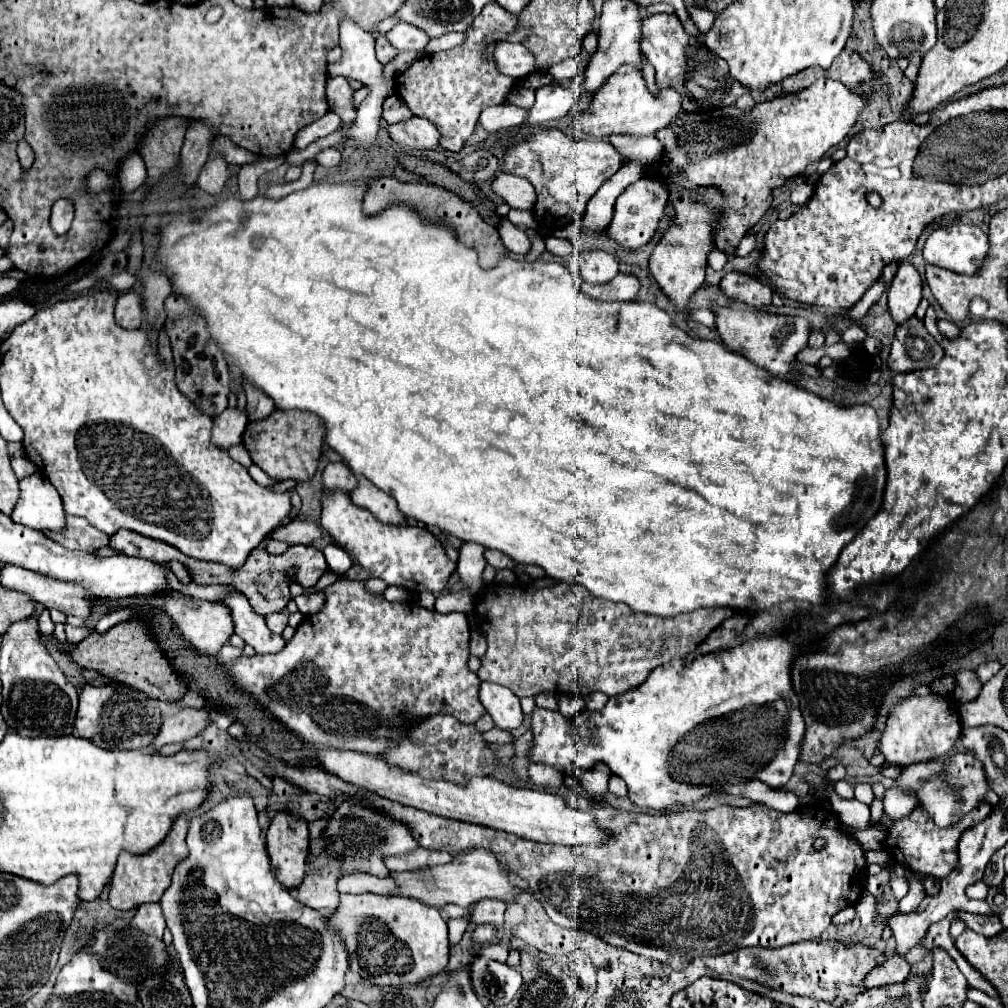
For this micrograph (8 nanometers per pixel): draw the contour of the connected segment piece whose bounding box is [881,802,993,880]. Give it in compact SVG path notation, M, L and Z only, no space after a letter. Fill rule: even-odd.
M983 802L977 810L973 810L969 816L965 816L965 820L957 822L953 828L945 828L945 830L939 830L933 820L929 820L929 816L925 816L925 812L921 812L921 808L913 810L911 816L903 818L903 820L897 820L897 822L891 822L887 816L881 818L881 822L889 828L889 836L887 836L887 850L895 856L895 860L899 864L903 864L905 868L917 872L917 874L923 874L923 876L933 876L933 878L945 878L949 872L955 870L957 862L959 862L959 852L957 852L957 844L959 844L959 838L961 834L975 826L979 820L985 820L989 814L991 814L993 806Z

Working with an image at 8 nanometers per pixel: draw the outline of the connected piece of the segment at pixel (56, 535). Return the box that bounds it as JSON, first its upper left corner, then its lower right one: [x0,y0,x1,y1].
[45,516,109,554]

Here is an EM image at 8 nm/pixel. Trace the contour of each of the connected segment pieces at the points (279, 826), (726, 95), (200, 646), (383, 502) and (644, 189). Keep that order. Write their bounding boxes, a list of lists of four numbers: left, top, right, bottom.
[[267,812,309,890],[641,14,745,112],[165,598,233,656],[351,476,407,524],[607,178,669,250]]

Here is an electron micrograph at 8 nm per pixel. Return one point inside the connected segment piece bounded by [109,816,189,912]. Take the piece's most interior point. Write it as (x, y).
(137, 880)

